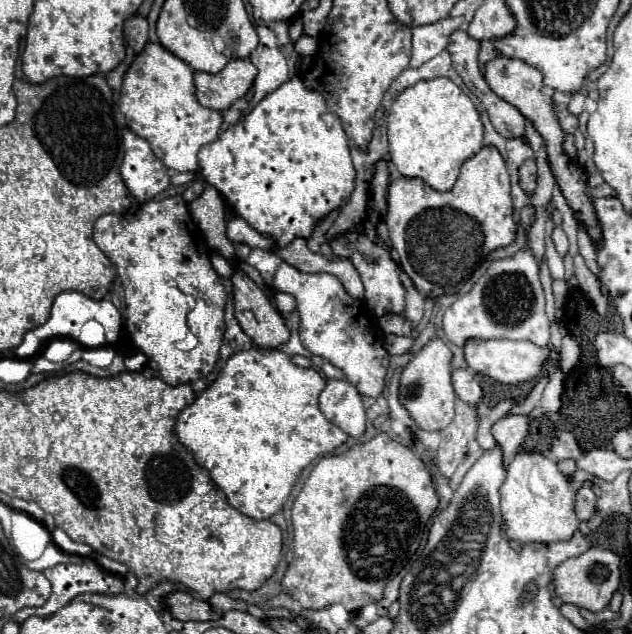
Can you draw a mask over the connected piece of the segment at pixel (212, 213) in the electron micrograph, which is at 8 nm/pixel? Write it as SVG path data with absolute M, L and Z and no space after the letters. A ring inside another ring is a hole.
M206 185L202 195L194 199L188 205L188 209L190 209L192 219L202 229L208 247L220 253L226 261L236 263L234 245L226 237L226 207L224 207L222 195L212 185Z

